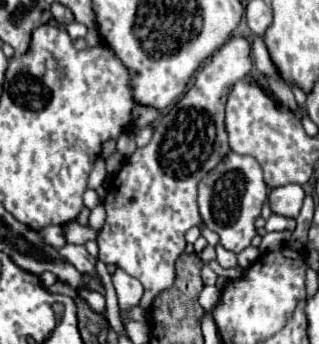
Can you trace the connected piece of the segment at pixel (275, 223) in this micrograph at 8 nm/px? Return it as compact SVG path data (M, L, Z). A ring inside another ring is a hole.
M271 215L267 219L267 231L295 231L295 219L293 217L283 217L283 215Z

